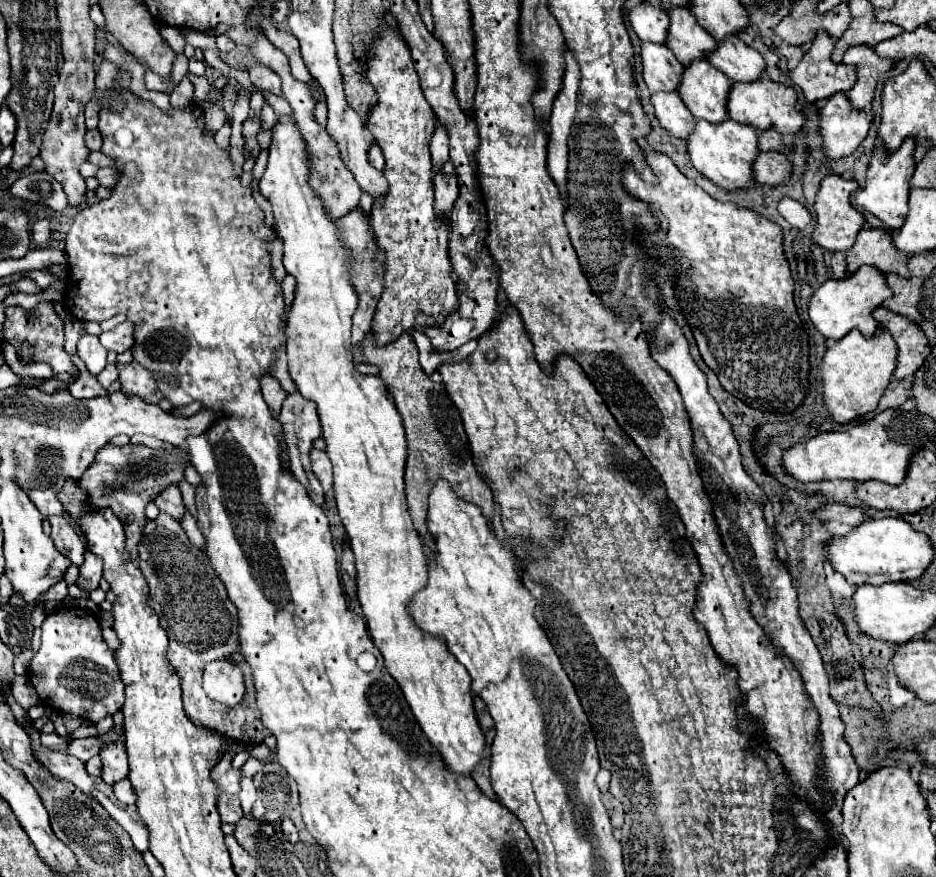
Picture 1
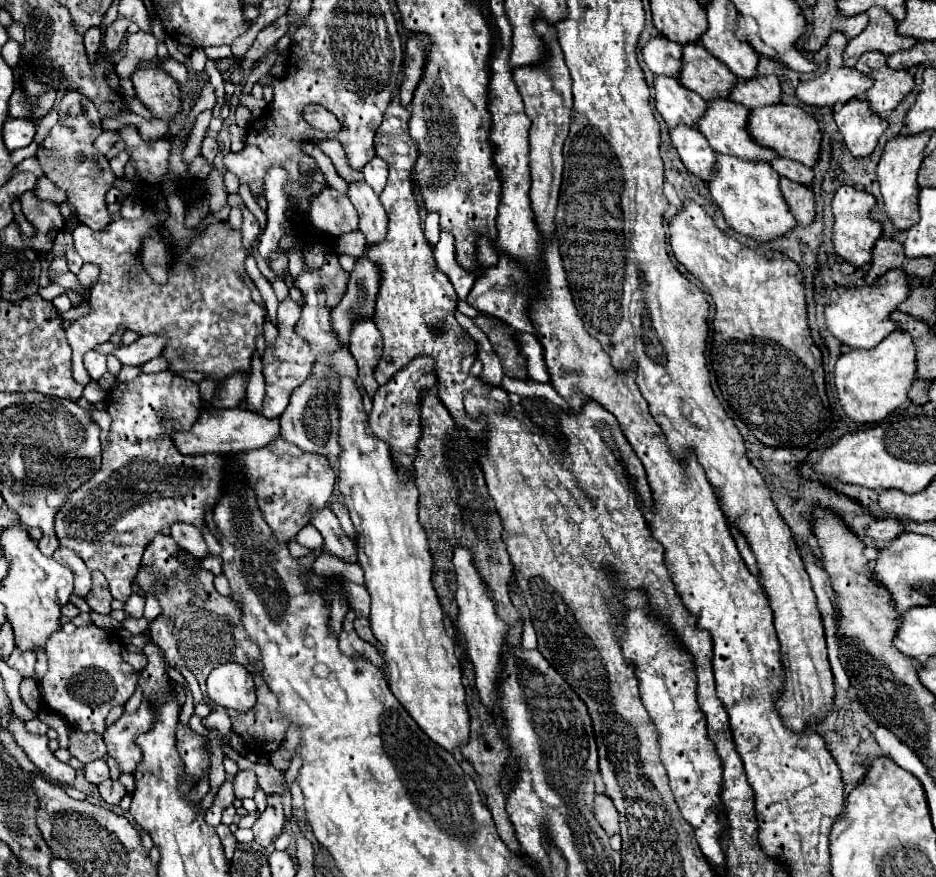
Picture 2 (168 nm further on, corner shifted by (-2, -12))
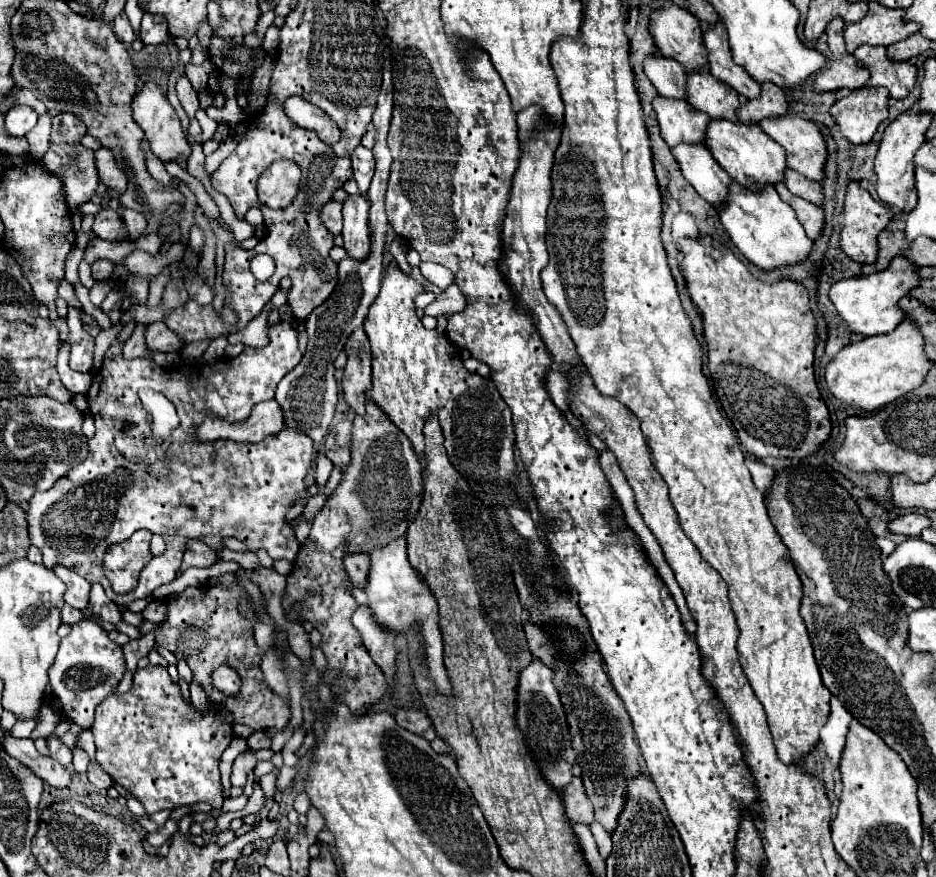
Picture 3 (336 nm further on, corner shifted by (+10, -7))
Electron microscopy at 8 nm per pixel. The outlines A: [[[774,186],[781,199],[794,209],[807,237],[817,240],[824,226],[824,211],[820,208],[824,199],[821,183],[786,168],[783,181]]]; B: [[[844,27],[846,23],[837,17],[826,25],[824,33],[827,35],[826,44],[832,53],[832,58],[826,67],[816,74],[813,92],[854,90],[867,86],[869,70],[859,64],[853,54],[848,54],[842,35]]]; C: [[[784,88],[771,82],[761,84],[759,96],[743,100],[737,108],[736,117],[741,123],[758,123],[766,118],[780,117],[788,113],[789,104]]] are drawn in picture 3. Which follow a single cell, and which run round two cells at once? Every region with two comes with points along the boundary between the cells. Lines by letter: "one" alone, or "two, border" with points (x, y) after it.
A: two, border (782, 181), (793, 194), (819, 206)
B: one
C: one

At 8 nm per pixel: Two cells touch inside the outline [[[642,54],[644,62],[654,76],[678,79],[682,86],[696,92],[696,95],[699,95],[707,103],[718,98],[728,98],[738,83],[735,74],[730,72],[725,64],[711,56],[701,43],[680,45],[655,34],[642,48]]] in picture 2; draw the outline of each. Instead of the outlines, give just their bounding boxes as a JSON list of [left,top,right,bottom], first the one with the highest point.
[[642,34,683,79],[678,43,738,103]]

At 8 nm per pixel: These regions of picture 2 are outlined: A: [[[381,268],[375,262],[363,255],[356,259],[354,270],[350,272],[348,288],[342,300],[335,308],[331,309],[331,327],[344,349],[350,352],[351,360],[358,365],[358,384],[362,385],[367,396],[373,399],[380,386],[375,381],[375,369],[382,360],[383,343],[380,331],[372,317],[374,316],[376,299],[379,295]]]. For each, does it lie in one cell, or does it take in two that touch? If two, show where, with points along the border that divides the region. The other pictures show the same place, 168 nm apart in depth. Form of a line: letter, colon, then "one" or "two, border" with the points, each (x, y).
A: two, border (371, 319), (360, 319), (351, 327), (348, 348)

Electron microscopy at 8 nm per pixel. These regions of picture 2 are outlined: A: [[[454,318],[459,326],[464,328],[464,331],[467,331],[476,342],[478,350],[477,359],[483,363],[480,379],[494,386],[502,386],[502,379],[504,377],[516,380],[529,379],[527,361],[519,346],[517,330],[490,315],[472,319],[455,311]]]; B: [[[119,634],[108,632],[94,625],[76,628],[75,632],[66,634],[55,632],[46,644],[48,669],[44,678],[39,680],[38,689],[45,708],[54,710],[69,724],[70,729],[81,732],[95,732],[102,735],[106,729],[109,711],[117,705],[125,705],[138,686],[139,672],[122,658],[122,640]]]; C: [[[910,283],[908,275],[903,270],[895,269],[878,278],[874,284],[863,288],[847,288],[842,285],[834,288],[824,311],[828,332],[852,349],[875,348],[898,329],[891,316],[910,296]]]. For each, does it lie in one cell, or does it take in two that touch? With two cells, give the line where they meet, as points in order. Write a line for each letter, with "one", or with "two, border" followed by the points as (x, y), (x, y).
A: two, border (473, 319), (472, 322), (486, 336), (494, 353), (500, 359), (500, 366), (504, 376)
B: one
C: one

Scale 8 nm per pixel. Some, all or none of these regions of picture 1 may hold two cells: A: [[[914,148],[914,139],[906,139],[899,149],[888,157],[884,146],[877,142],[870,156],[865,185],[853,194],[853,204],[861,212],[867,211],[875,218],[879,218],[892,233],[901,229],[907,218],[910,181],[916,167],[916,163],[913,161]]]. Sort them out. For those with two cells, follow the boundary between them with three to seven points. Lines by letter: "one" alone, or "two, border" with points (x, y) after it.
A: one

